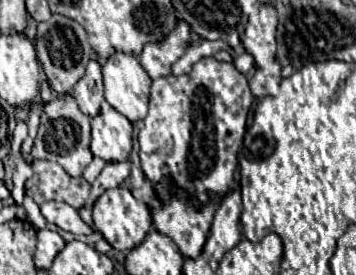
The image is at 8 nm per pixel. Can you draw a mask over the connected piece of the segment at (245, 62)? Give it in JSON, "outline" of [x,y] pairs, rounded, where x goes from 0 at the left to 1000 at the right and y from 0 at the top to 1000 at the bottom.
{"outline":[[[683,193],[683,200],[671,200],[671,207],[660,207],[660,244],[677,258],[677,265],[694,265],[694,258],[705,258],[711,244],[716,244],[716,222],[711,222],[711,207],[699,200],[699,193]]]}

